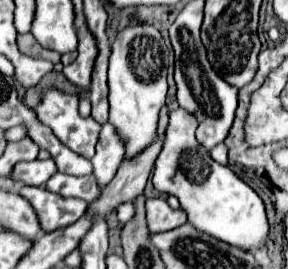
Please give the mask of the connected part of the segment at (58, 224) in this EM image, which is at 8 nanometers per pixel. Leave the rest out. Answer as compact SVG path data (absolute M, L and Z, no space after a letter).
M21 187L19 193L35 207L43 231L55 231L75 223L87 209L87 203L77 197L61 197L45 187Z

